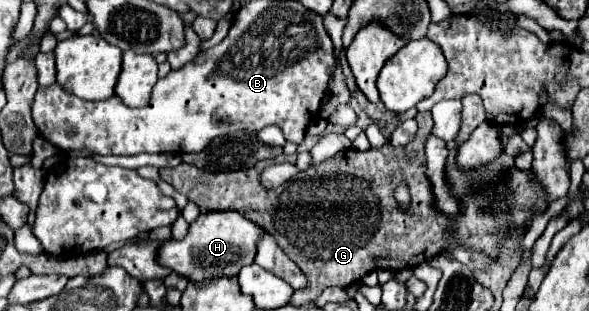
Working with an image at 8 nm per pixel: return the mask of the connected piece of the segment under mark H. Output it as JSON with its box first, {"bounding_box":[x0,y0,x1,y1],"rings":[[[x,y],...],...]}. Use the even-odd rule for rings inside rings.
{"bounding_box":[161,211,265,281],"rings":[[[211,211],[201,213],[189,227],[189,233],[181,241],[165,241],[161,247],[161,263],[171,267],[175,273],[185,275],[189,281],[205,281],[215,277],[233,277],[241,267],[251,265],[257,255],[257,243],[265,229],[245,219],[237,211]]]}

